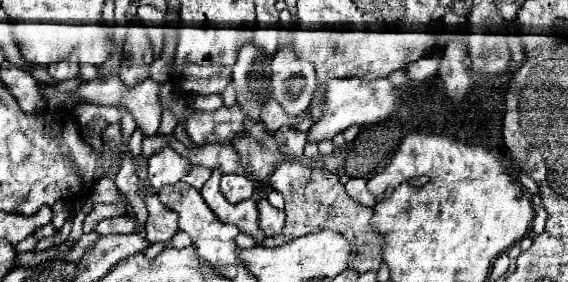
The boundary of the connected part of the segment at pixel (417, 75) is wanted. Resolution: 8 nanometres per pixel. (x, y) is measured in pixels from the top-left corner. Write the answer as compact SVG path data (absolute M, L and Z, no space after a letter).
M431 55L431 57L421 57L409 63L405 69L411 81L425 81L437 73L437 65L439 65L439 57Z

